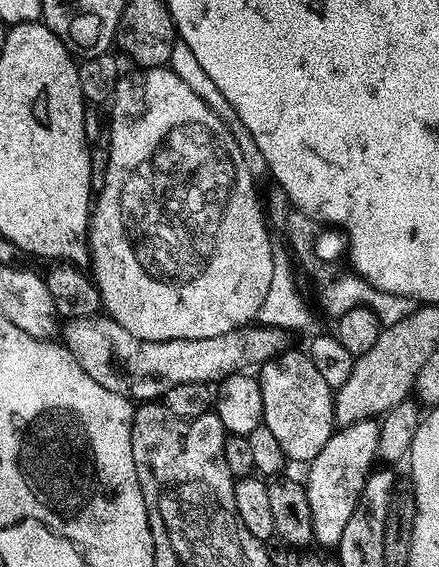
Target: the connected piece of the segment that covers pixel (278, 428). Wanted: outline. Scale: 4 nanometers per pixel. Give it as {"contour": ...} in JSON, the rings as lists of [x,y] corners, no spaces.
{"contour":[[[307,351],[281,352],[272,360],[259,365],[258,379],[261,386],[263,423],[278,438],[289,461],[310,462],[326,446],[334,431],[334,390],[326,386],[322,374],[314,367]]]}

